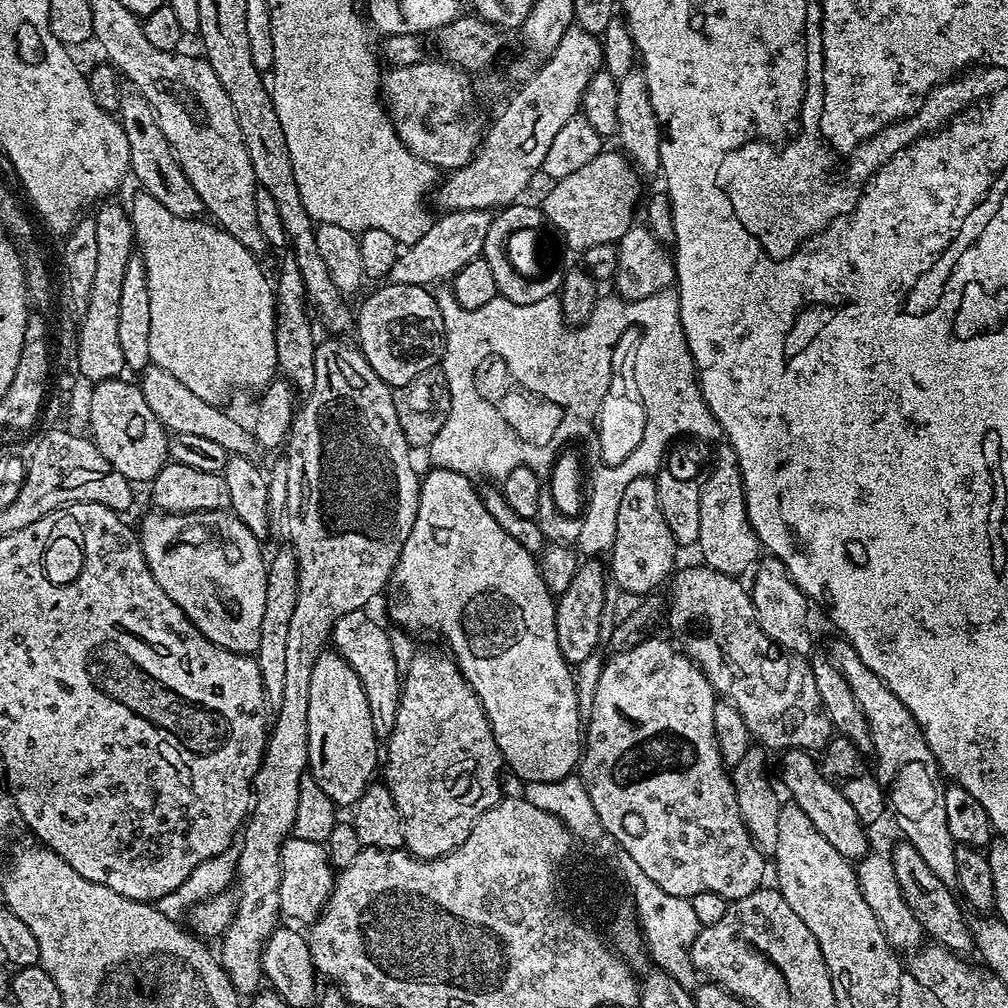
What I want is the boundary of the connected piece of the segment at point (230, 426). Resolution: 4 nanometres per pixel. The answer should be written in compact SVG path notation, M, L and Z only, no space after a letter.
M149 366L139 373L138 383L142 390L142 398L146 398L146 406L150 406L154 418L158 418L158 422L162 422L162 426L167 428L169 433L199 434L201 438L210 438L213 442L218 442L222 450L233 456L256 456L258 445L251 427L247 423L239 424L234 417L227 416L213 401L198 398L198 394L182 386L182 382L178 382L178 378L170 374L170 370Z

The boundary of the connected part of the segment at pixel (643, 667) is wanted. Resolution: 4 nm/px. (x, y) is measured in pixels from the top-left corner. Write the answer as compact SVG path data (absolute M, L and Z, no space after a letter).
M646 638L641 644L636 644L632 648L626 648L615 653L616 657L613 660L609 659L605 663L604 668L601 670L601 677L598 680L598 686L594 695L594 710L593 718L586 724L586 743L582 748L582 759L578 765L578 775L584 782L586 790L589 792L590 800L594 804L594 808L598 812L598 818L601 819L601 824L604 827L605 833L610 837L613 836L616 839L615 847L619 850L625 851L626 854L634 858L635 862L638 862L639 867L655 883L660 886L662 890L666 890L666 893L672 895L678 895L682 897L691 898L694 894L722 894L722 898L729 902L733 900L741 900L746 898L746 894L754 894L765 883L764 880L764 860L766 860L765 853L759 852L756 848L756 844L750 838L750 834L746 830L746 826L742 822L742 814L738 810L738 798L736 797L736 791L732 785L732 777L729 769L724 763L722 754L718 750L718 742L716 741L716 735L714 734L714 706L718 699L716 691L712 689L712 684L706 678L706 674L698 667L689 656L684 655L680 651L679 647L671 639L665 638L665 640L652 640L653 638Z

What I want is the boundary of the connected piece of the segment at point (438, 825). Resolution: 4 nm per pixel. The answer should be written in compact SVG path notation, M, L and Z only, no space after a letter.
M424 648L406 664L400 689L398 718L391 736L387 737L388 761L382 764L382 782L398 806L404 825L403 847L420 860L436 860L446 856L470 838L474 822L502 799L500 771L505 771L504 755L500 753L494 730L486 710L474 694L470 682L460 673L460 667L447 651Z

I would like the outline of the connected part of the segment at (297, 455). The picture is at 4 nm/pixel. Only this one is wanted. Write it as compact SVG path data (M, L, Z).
M344 338L324 339L316 345L314 390L299 407L286 441L286 521L288 536L292 539L290 547L298 562L298 606L290 618L286 641L282 706L278 706L274 714L268 745L264 748L264 761L252 780L254 799L238 840L240 857L236 863L235 879L238 886L240 882L240 892L236 896L236 913L222 937L224 945L218 948L218 959L224 973L244 998L261 991L264 980L263 950L282 920L278 902L280 855L282 846L292 836L300 785L305 783L309 771L310 674L314 670L314 662L325 651L338 618L342 618L342 614L350 614L350 610L367 609L368 603L383 588L385 591L389 587L402 546L406 546L406 538L410 538L410 530L414 530L414 518L418 518L421 477L416 476L416 468L412 465L413 449L408 447L402 426L398 426L393 389L385 380L378 378L378 374L374 374L370 362L366 362L355 343L347 344Z

